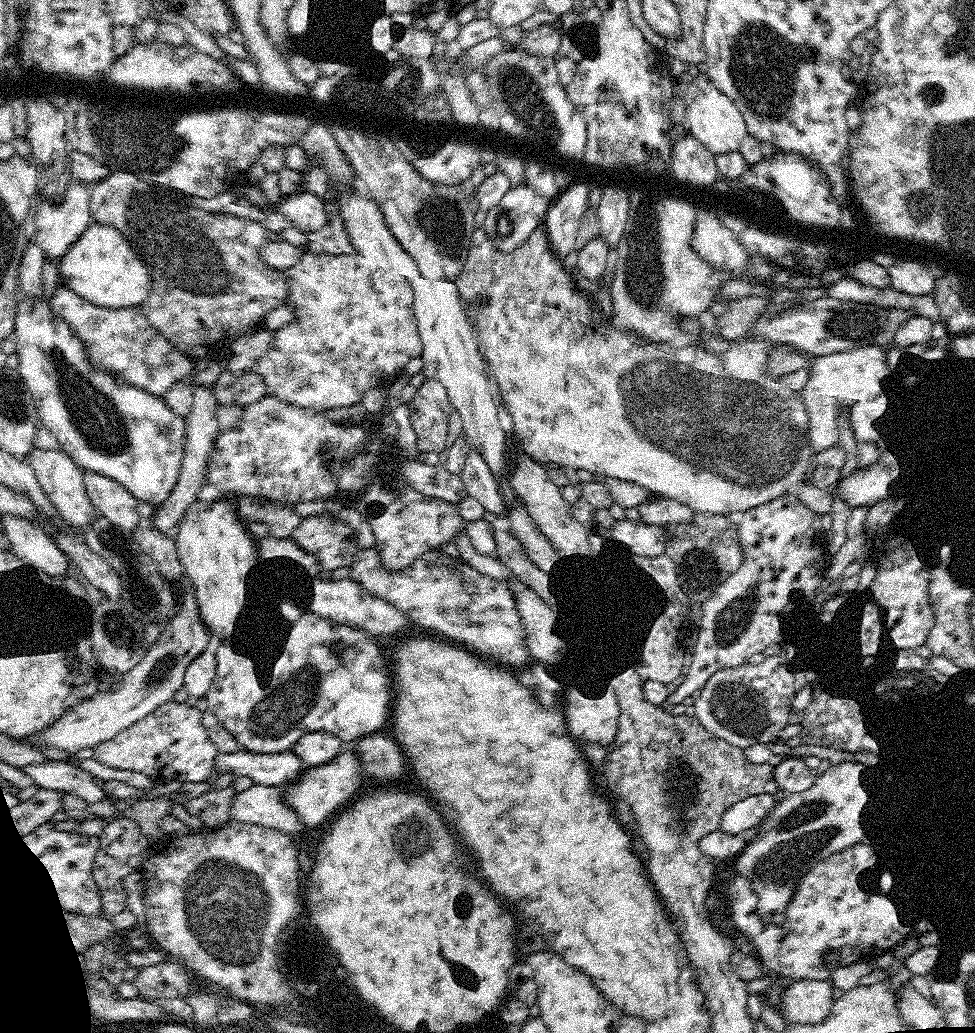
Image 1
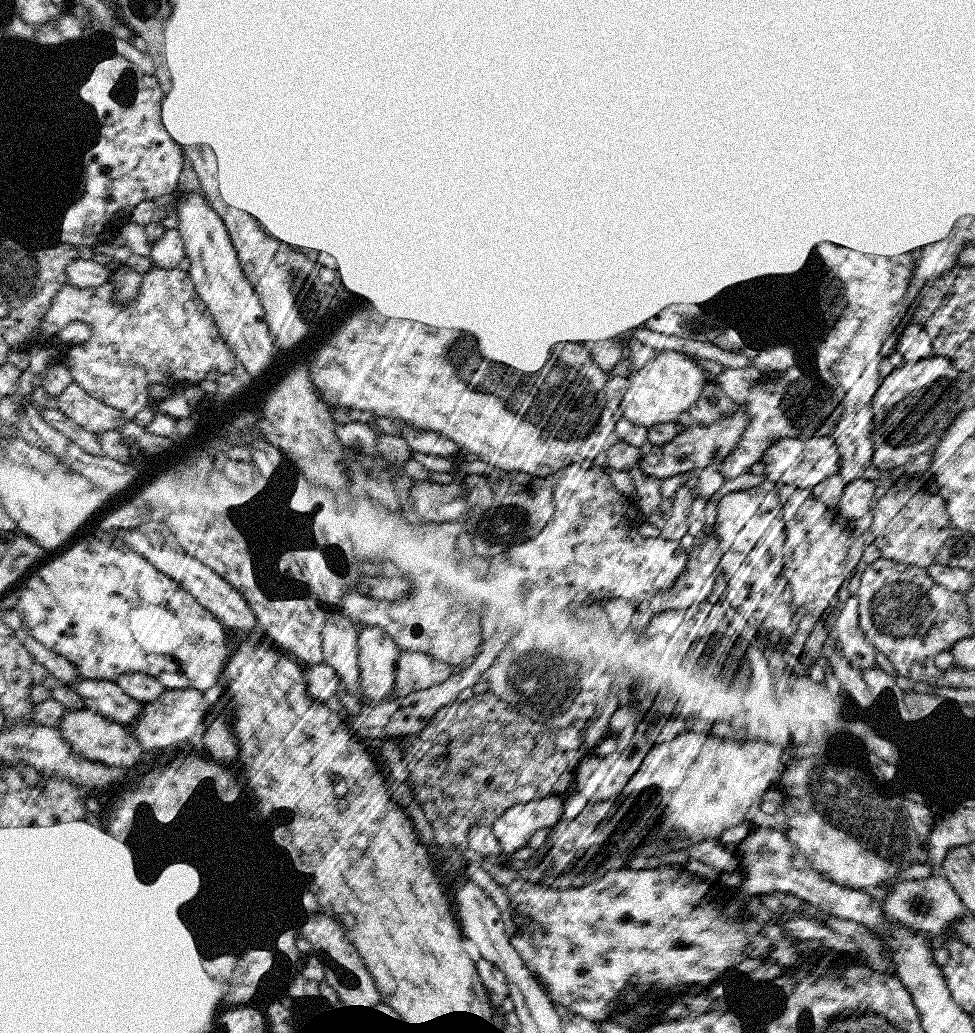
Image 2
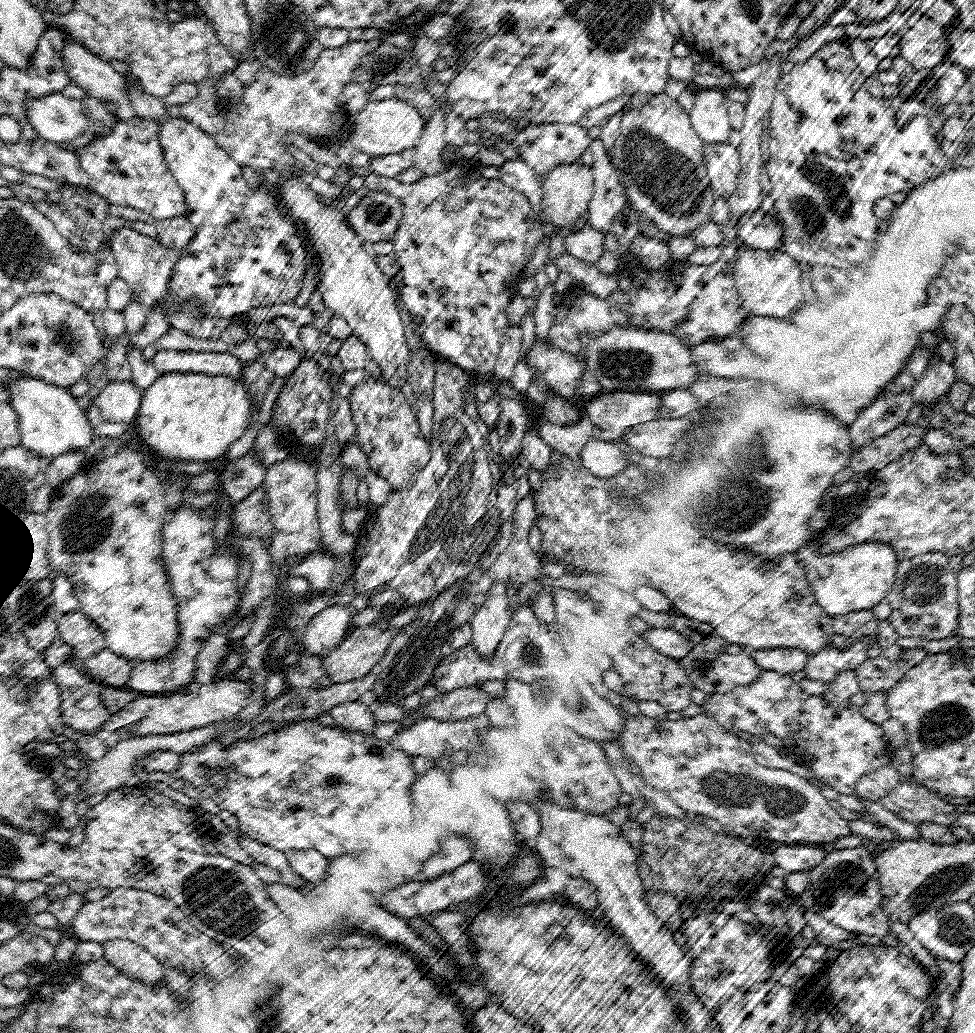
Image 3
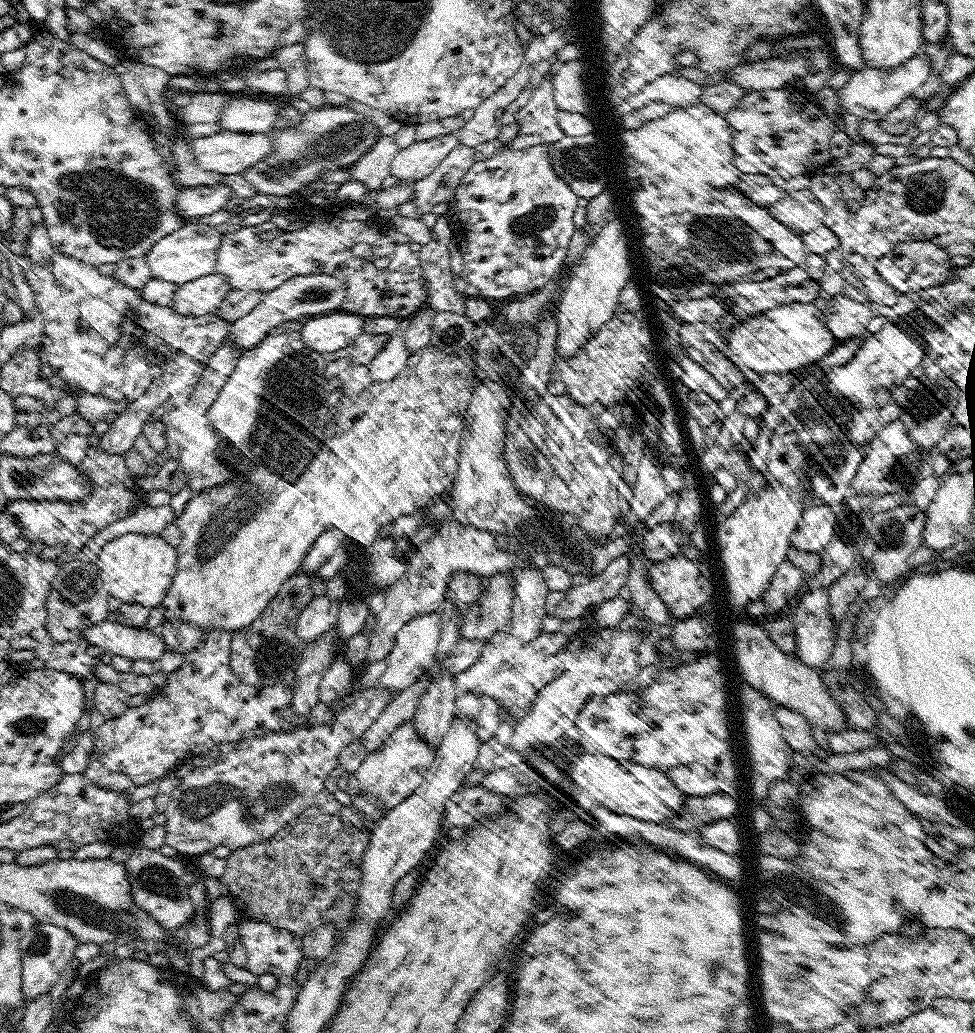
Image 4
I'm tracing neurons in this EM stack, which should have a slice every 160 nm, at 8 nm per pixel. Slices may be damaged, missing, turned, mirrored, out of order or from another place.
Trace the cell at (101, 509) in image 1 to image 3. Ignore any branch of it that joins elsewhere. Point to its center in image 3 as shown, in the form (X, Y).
(76, 630)

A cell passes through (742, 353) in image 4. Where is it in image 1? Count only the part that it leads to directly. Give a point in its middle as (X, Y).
(102, 265)

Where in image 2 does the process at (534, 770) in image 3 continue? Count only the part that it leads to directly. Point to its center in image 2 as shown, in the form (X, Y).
(413, 673)

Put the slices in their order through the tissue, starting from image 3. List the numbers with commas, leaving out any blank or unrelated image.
3, 4, 2, 1

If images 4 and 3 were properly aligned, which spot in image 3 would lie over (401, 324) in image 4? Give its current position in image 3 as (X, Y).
(554, 422)

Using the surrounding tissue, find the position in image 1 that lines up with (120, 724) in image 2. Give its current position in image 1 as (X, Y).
(304, 785)

